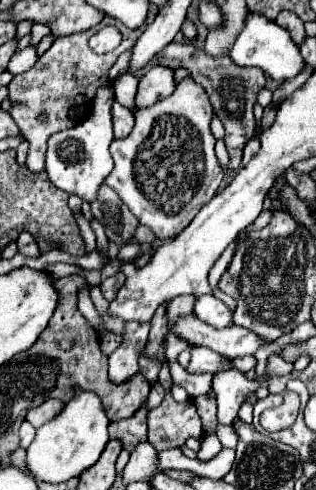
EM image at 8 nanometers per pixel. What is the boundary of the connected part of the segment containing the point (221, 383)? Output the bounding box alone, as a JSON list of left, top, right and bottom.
[212,371,260,425]

